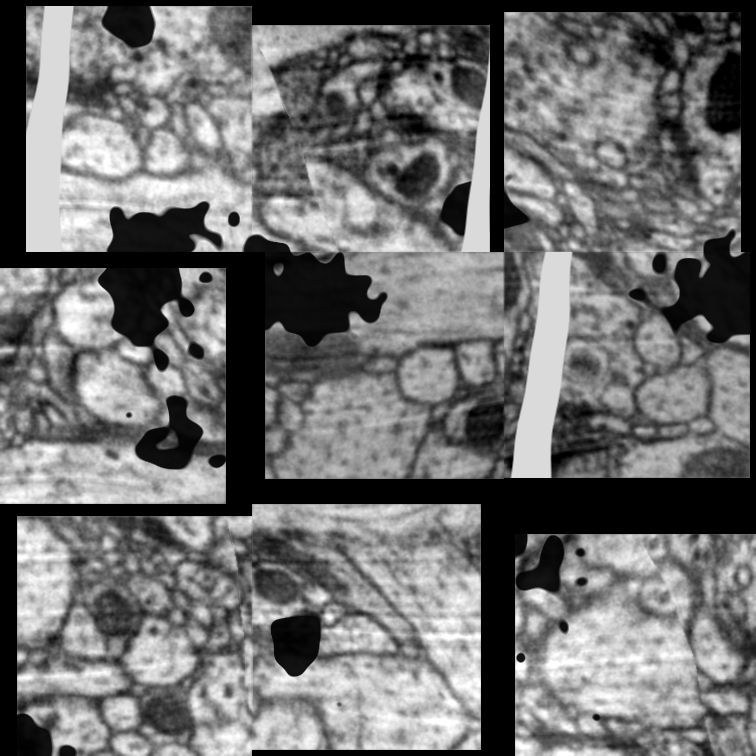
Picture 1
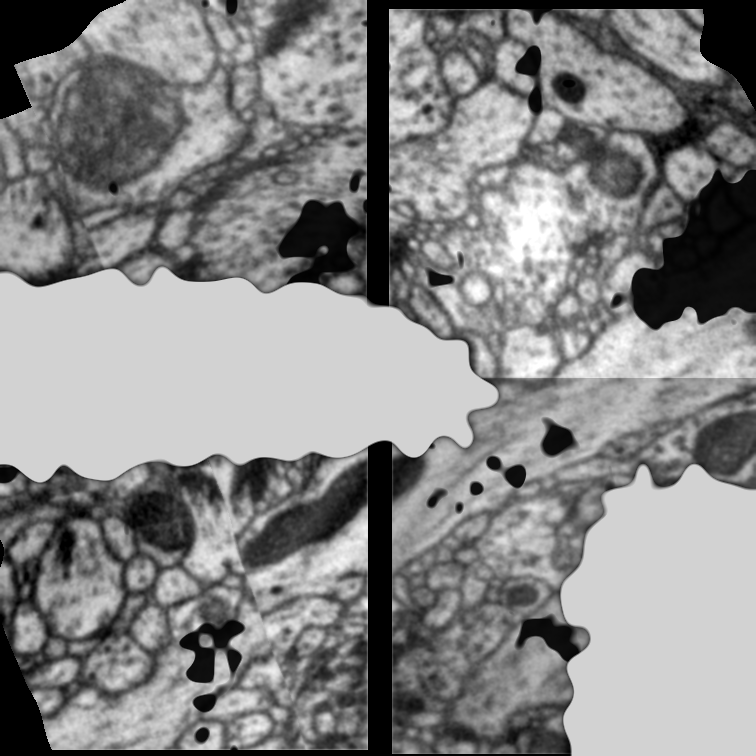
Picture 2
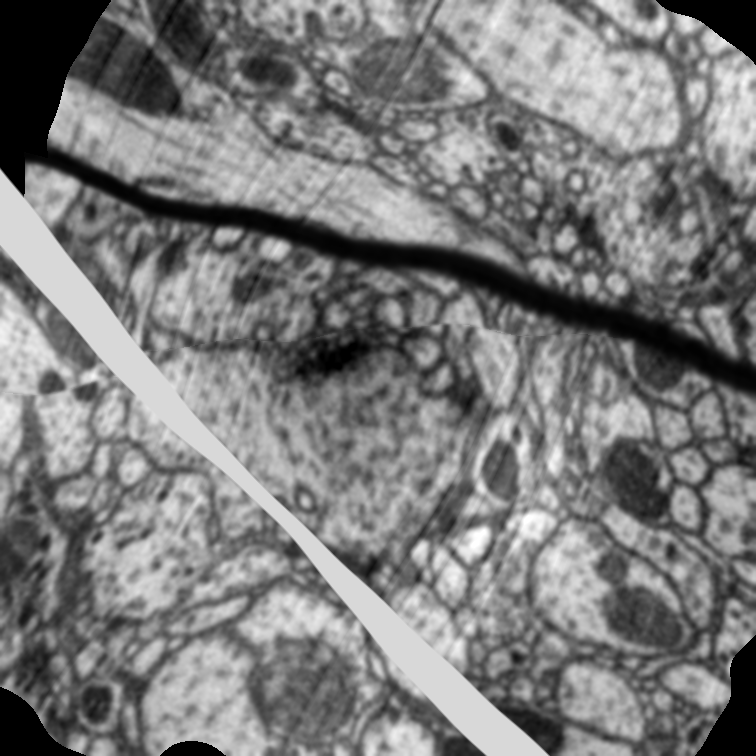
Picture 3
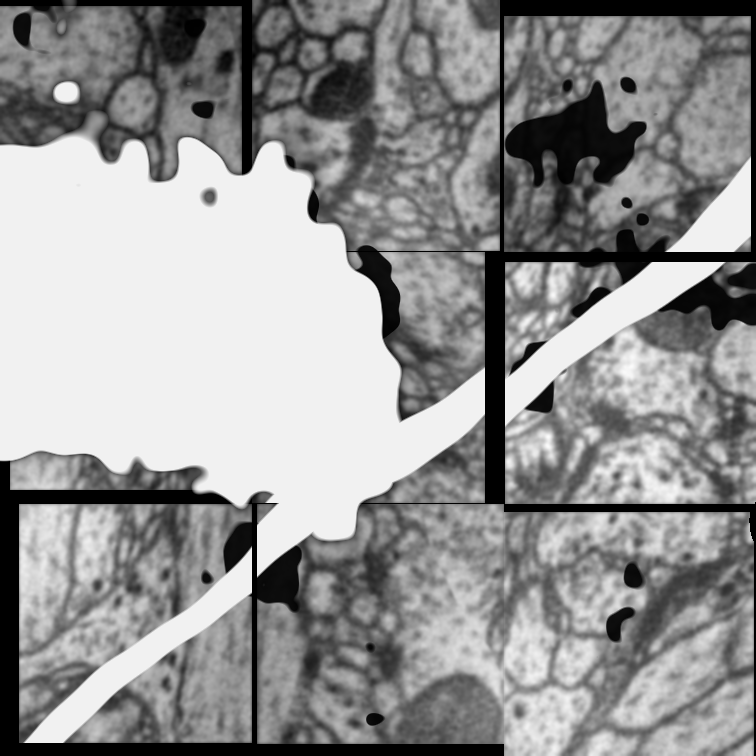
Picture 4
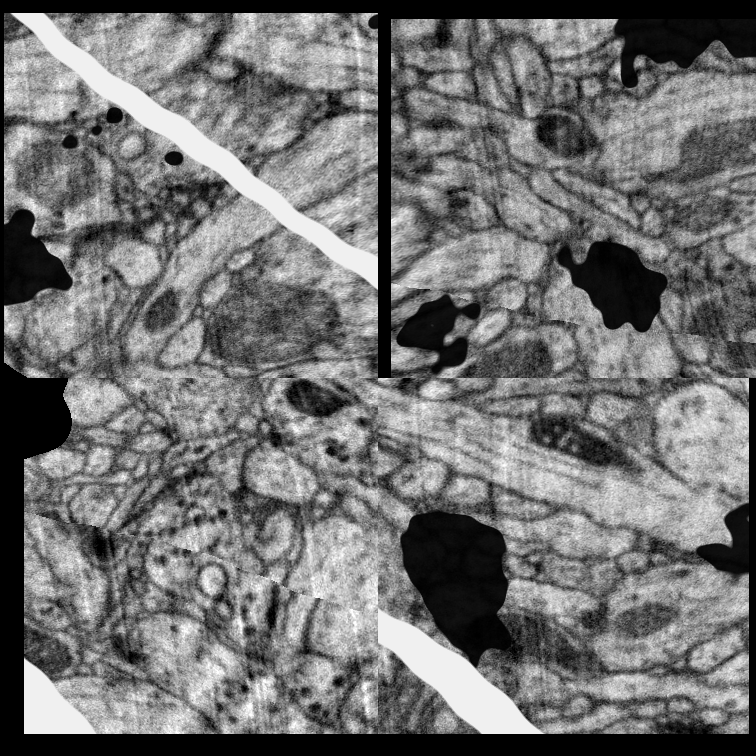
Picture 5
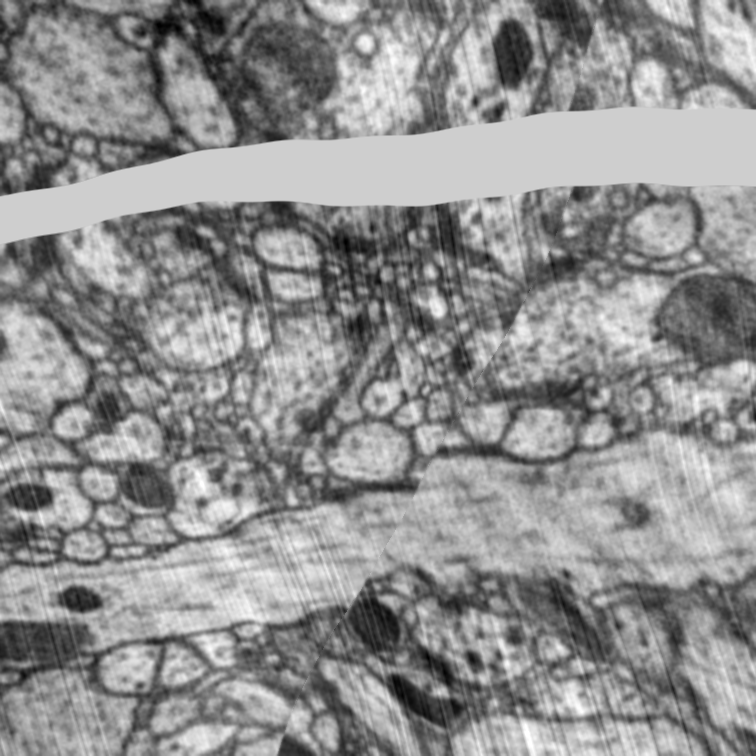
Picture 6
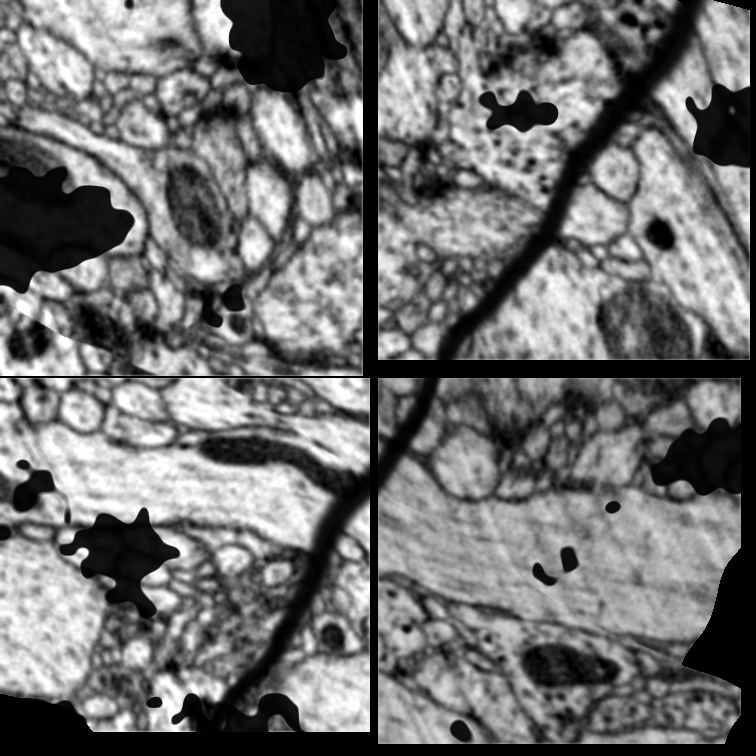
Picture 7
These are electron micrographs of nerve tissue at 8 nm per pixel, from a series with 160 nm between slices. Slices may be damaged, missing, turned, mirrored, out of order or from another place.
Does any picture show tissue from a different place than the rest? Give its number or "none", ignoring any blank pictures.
5

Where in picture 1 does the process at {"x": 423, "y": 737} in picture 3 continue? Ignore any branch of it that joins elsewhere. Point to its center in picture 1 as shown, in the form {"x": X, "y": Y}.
{"x": 711, "y": 655}

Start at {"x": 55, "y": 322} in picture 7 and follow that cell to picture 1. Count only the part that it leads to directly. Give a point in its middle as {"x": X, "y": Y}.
{"x": 124, "y": 712}

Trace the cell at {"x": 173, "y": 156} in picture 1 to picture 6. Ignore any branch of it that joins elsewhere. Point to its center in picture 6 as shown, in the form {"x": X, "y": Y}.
{"x": 598, "y": 431}

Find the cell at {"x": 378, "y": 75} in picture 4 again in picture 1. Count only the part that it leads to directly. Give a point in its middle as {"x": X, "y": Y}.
{"x": 158, "y": 656}

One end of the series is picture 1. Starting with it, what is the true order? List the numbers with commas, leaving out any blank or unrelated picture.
1, 6, 4, 7, 2, 3

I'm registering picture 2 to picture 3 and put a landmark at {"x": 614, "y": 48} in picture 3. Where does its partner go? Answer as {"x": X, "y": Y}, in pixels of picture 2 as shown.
{"x": 530, "y": 713}

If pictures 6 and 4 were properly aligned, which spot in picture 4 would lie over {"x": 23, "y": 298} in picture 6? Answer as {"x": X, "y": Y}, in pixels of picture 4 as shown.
{"x": 525, "y": 47}

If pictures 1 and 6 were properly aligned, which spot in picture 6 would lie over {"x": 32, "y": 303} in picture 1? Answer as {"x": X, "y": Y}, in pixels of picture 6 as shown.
{"x": 326, "y": 387}

